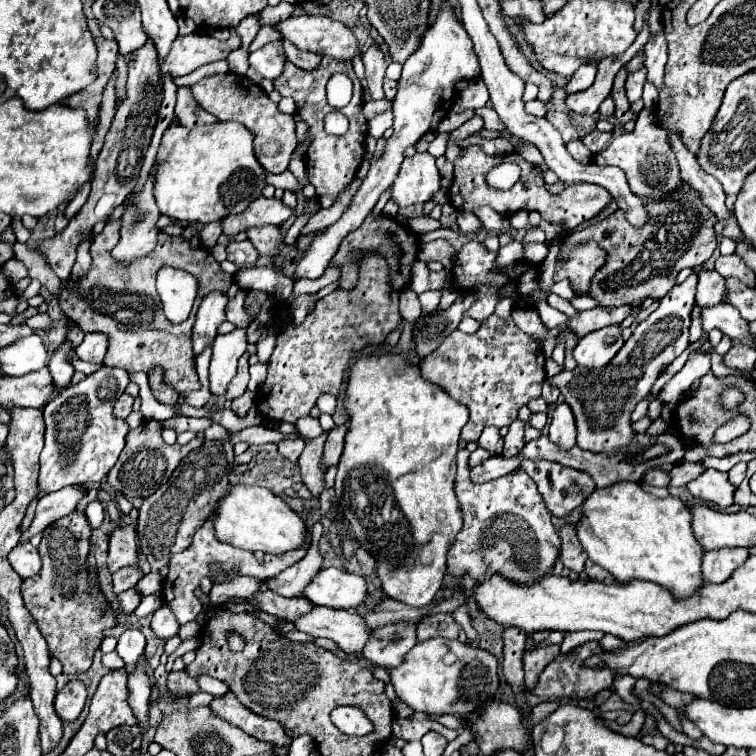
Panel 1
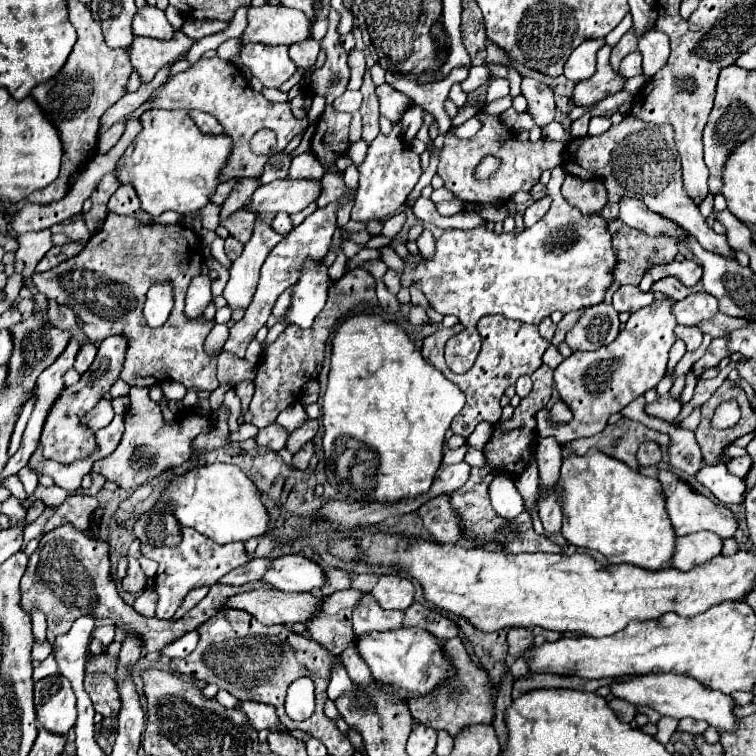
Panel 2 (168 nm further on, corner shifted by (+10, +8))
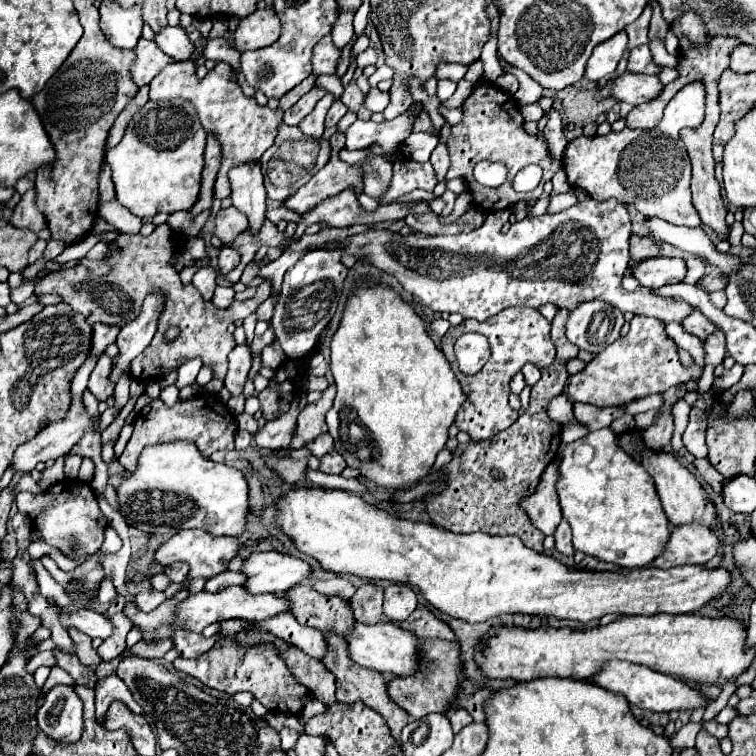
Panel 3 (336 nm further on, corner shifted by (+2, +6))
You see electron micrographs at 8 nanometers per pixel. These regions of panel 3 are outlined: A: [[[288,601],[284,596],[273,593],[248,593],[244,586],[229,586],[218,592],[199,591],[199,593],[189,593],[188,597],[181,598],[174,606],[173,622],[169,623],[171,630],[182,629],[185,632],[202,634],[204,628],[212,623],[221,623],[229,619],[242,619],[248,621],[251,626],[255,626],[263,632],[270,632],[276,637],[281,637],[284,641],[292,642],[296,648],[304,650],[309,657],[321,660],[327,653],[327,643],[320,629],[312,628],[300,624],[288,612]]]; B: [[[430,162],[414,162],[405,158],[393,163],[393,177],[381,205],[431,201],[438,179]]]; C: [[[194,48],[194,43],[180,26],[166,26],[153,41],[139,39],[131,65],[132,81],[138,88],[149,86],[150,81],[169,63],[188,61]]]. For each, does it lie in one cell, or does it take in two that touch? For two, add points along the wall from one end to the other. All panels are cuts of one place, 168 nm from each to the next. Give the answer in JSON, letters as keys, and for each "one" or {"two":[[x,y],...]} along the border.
{"A":{"two":[[286,613],[279,612],[261,620],[253,620],[250,623]]},"B":{"two":[[433,192],[423,188],[414,188],[392,201]]},"C":{"two":[[153,40],[162,51],[173,61]]}}

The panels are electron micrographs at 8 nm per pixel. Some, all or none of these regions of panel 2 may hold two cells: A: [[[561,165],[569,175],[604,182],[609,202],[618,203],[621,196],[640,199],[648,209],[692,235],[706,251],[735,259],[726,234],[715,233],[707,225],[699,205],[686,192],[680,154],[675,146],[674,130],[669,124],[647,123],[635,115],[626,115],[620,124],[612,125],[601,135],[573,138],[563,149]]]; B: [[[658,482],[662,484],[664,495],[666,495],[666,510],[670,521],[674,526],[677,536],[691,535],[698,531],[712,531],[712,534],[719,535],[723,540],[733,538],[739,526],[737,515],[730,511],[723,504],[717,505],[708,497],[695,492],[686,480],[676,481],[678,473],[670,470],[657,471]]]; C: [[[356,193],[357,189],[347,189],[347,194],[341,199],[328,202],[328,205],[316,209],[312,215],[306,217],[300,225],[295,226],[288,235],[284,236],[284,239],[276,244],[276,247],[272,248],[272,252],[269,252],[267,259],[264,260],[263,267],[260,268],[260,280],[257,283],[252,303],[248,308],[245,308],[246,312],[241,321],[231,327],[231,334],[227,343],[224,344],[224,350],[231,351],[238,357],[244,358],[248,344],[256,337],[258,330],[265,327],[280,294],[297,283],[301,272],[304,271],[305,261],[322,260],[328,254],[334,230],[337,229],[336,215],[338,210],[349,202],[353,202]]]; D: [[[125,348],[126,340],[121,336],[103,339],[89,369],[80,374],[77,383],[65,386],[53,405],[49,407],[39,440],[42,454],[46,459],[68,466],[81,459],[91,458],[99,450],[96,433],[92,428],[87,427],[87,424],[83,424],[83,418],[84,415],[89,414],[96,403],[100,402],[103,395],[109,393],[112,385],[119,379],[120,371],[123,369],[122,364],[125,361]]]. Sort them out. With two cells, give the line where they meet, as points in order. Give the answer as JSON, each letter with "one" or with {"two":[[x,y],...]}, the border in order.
{"A":"one","B":"one","C":"one","D":"one"}

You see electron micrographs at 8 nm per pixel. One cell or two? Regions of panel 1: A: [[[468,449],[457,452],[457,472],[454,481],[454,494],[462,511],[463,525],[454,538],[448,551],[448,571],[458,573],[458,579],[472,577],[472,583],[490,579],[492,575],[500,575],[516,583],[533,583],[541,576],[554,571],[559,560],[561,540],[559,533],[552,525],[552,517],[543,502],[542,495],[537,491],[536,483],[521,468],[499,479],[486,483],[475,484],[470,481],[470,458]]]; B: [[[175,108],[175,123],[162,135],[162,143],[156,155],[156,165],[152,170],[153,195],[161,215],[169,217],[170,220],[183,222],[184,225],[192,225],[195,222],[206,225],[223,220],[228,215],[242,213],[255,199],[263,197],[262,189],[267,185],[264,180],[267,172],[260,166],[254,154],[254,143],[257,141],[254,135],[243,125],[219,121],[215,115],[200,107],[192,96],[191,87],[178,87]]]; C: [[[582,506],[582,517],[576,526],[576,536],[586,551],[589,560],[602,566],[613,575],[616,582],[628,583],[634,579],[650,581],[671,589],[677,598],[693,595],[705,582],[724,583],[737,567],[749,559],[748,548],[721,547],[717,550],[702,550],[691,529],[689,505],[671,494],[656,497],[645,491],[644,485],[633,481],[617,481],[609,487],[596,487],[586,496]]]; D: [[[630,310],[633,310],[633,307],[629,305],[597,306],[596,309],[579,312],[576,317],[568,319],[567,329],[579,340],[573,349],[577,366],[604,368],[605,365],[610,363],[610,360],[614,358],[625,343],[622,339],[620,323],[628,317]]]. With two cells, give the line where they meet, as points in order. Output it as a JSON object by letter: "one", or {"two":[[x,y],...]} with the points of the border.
{"A":"one","B":{"two":[[219,121],[210,124],[198,124],[193,127],[175,123]]},"C":{"two":[[704,550],[700,561],[701,576],[704,582]]},"D":{"two":[[619,324],[610,323],[602,328],[597,328],[579,340]]}}

